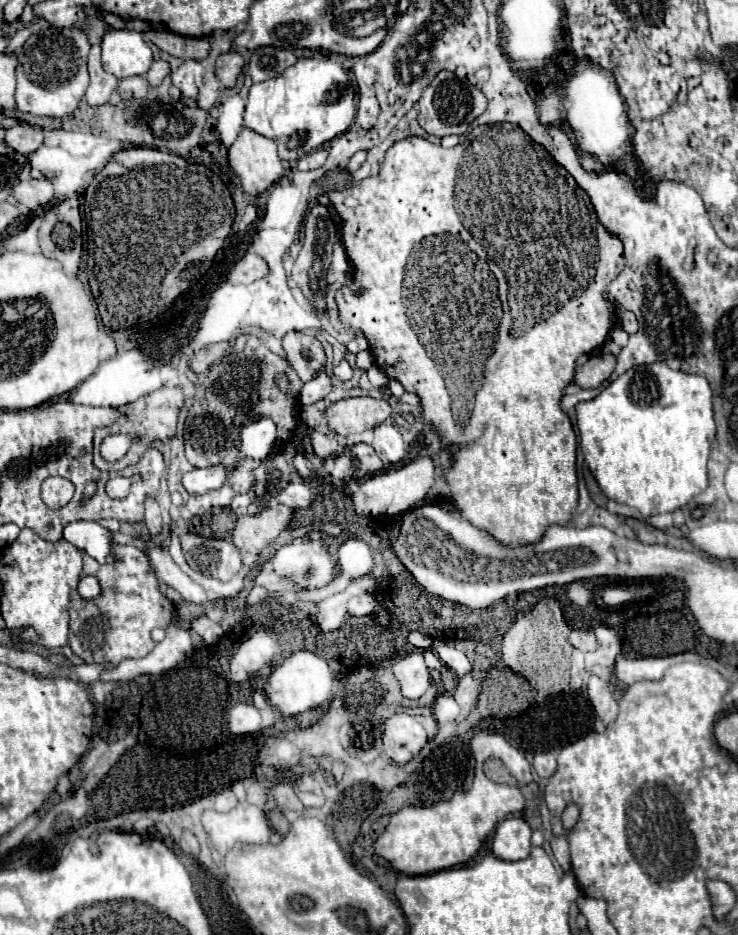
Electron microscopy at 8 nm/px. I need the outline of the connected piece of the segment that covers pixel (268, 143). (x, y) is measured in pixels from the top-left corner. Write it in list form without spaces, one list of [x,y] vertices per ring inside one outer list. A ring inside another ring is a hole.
[[[248,128],[240,130],[236,142],[228,150],[228,160],[250,196],[260,196],[284,176],[284,166],[276,154],[274,140],[258,136]]]

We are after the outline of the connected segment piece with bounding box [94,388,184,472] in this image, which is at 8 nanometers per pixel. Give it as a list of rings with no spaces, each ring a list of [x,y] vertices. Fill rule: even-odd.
[[[158,388],[142,398],[138,398],[134,404],[127,404],[125,407],[121,407],[120,410],[124,412],[124,416],[112,426],[112,428],[100,428],[96,434],[94,434],[94,466],[104,470],[104,472],[118,472],[118,470],[124,470],[126,466],[132,466],[132,464],[138,464],[140,458],[144,456],[146,448],[154,442],[154,440],[162,440],[162,438],[170,438],[174,436],[176,432],[176,422],[178,422],[178,412],[180,408],[184,406],[184,394],[180,388]],[[110,432],[124,432],[124,434],[142,434],[144,440],[142,442],[134,442],[132,448],[128,450],[128,454],[122,458],[122,460],[116,460],[116,462],[104,462],[104,458],[100,456],[100,444],[102,440],[110,434]]]

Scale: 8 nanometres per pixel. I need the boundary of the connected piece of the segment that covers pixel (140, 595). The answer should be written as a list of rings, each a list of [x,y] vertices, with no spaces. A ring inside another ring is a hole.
[[[122,548],[114,564],[96,564],[84,554],[84,572],[94,574],[102,584],[102,596],[98,600],[72,600],[70,602],[70,636],[68,644],[72,652],[86,664],[118,664],[122,658],[140,658],[150,652],[154,640],[150,632],[164,628],[170,622],[174,604],[158,592],[158,580],[148,574],[148,560],[136,548]]]

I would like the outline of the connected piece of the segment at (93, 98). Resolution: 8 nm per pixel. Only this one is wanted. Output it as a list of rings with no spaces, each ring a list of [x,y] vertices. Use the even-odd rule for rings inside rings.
[[[100,46],[90,48],[88,72],[90,72],[90,86],[86,90],[84,100],[88,106],[102,106],[110,100],[110,94],[116,90],[118,78],[104,72],[102,62],[100,62]]]

